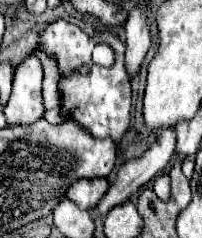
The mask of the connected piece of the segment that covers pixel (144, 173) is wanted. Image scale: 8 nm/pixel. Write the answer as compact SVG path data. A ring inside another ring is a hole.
M165 128L159 132L153 146L143 152L141 158L129 160L121 166L115 184L109 188L109 192L103 196L99 206L91 210L91 216L105 216L113 206L123 204L129 200L131 194L135 194L141 186L145 186L151 178L155 178L163 168L169 166L175 152L175 130Z

